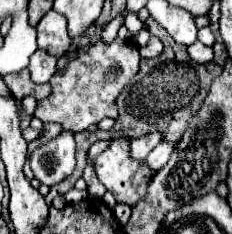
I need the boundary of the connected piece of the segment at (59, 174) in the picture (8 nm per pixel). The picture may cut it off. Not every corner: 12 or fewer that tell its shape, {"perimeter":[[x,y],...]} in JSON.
{"perimeter":[[62,130],[30,154],[34,178],[46,186],[74,172],[74,134]]}

